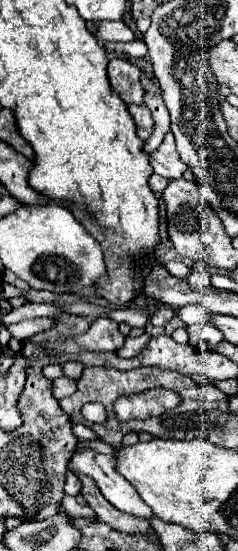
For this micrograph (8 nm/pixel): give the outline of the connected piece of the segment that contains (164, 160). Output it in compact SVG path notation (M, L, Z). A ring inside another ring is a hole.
M170 132L164 136L164 142L160 144L160 148L156 152L152 152L150 164L152 164L152 168L154 168L154 172L158 176L194 180L192 170L180 160L178 150L176 150L176 140L174 140L174 136Z

